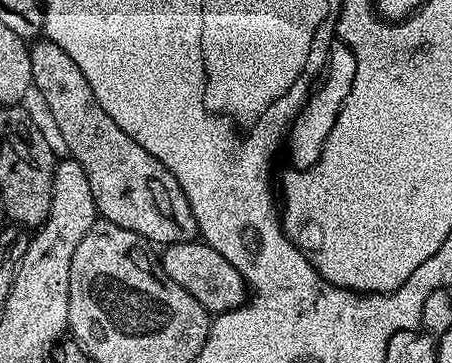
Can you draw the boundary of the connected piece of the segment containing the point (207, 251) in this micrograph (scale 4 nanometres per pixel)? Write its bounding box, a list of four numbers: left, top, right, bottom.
[161,241,249,316]

